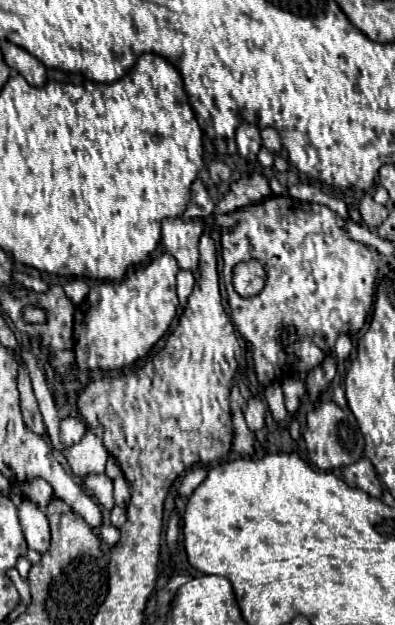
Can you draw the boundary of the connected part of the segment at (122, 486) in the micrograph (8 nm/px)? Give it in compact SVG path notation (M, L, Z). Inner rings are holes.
M118 476L118 478L112 480L112 484L114 484L116 504L122 506L122 508L126 508L126 504L130 502L130 484L128 484L128 480L124 476Z

